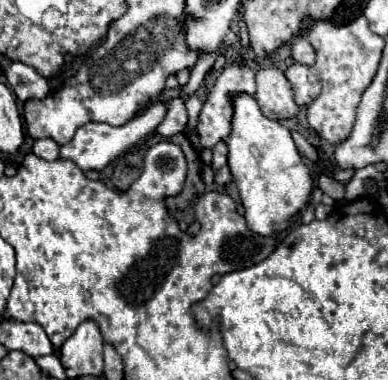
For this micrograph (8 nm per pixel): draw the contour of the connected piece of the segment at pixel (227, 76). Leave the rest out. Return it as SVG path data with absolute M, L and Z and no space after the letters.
M227 64L209 90L197 120L197 133L203 147L212 149L215 142L227 140L233 120L231 94L235 92L255 94L255 72L249 66Z

